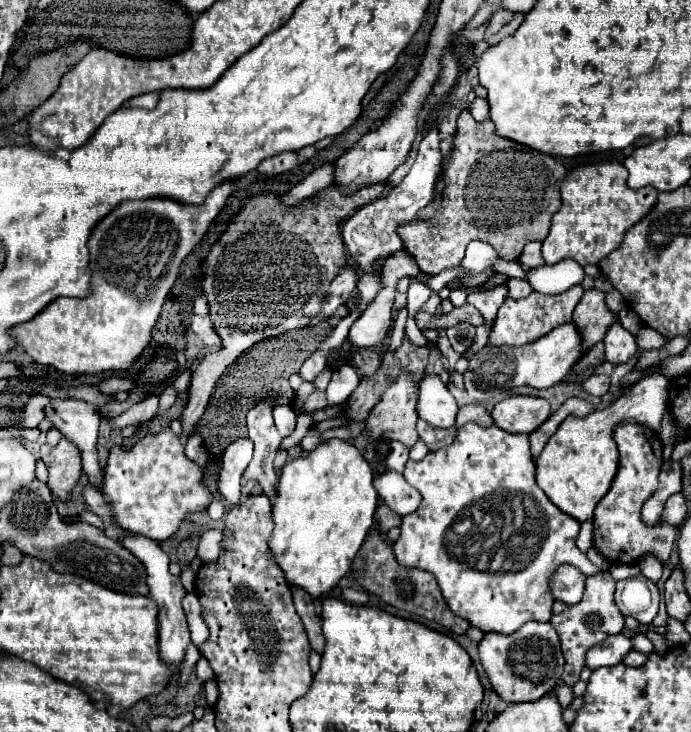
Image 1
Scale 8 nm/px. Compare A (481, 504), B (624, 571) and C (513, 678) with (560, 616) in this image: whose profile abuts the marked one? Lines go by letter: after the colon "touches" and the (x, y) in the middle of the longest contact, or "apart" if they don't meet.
A: touches (551, 611)
B: touches (612, 576)
C: touches (560, 649)

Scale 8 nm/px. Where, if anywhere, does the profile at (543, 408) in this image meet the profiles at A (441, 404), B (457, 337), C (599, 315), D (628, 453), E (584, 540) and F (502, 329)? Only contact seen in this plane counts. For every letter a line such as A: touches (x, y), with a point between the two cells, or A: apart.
A: apart
B: apart
C: apart
D: apart
E: apart
F: apart

